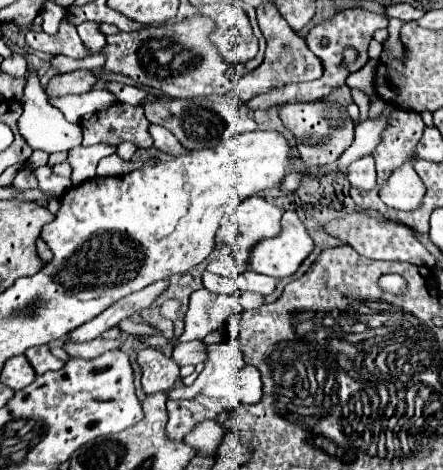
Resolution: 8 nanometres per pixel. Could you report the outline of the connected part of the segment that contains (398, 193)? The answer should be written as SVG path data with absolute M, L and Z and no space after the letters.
M411 162L405 163L401 171L395 171L381 189L381 199L399 211L413 211L417 207L423 207L425 195L427 187L425 190L421 187L421 179L413 171Z

